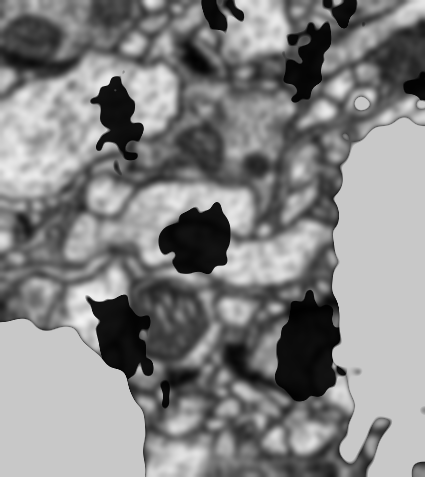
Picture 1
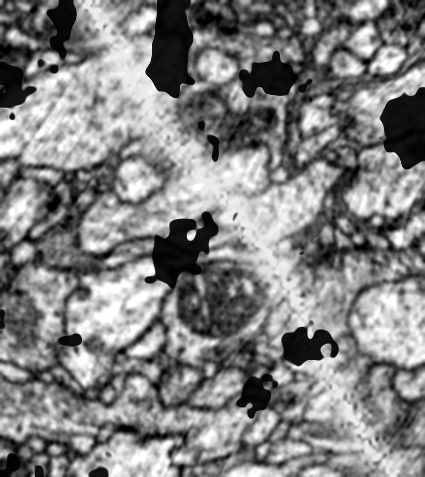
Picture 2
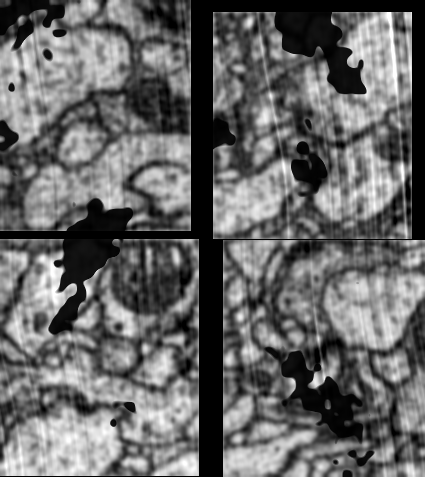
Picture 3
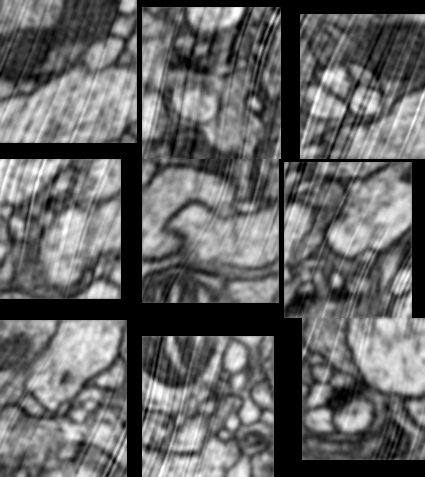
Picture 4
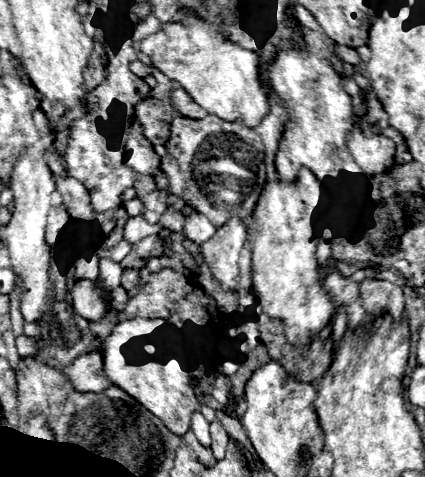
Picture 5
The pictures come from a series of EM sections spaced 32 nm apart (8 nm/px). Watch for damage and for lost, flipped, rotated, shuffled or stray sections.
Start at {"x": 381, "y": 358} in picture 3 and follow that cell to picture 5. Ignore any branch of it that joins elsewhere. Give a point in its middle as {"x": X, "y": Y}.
{"x": 84, "y": 373}

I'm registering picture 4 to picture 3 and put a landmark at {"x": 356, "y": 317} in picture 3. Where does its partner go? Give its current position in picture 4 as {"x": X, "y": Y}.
{"x": 385, "y": 358}

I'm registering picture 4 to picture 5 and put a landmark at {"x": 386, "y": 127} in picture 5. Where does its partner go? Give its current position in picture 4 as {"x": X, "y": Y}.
{"x": 75, "y": 169}

